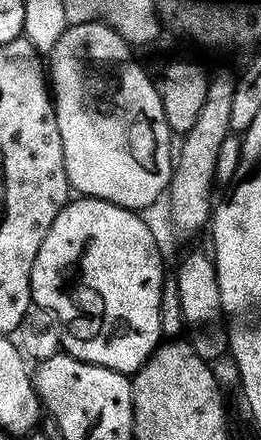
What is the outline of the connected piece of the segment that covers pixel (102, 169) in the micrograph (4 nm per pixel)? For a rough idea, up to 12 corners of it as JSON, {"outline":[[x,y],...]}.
{"outline":[[104,21],[48,57],[66,178],[141,211],[165,194],[161,90]]}

